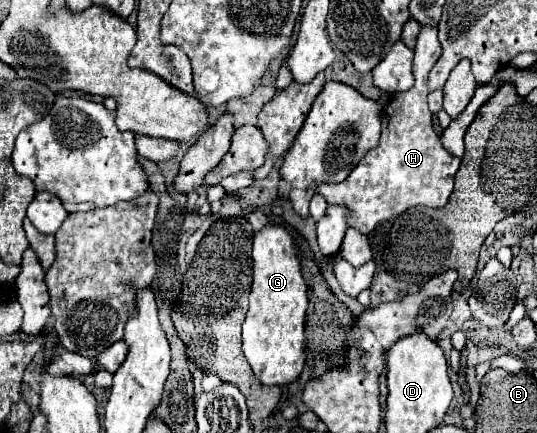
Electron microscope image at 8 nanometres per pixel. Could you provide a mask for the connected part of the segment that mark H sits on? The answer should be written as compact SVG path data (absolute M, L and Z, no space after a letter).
M421 27L413 59L415 85L409 91L397 93L385 107L379 145L359 161L345 181L319 183L317 187L317 193L321 193L329 205L349 207L349 225L361 233L371 233L379 223L415 205L443 207L453 191L453 179L461 159L443 149L439 135L433 131L431 111L427 107L427 73L439 57L441 43L437 39L437 27Z

